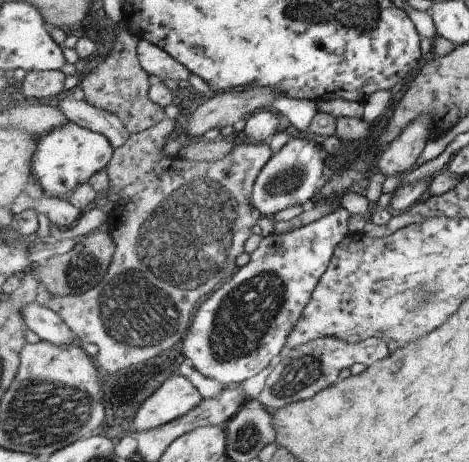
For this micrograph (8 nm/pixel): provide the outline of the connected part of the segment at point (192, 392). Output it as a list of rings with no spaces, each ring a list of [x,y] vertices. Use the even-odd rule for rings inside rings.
[[[169,377],[139,407],[131,430],[145,432],[180,419],[202,403],[204,396],[187,377]]]

